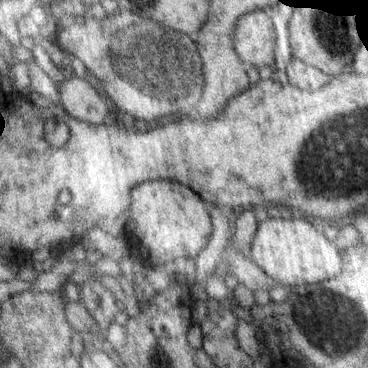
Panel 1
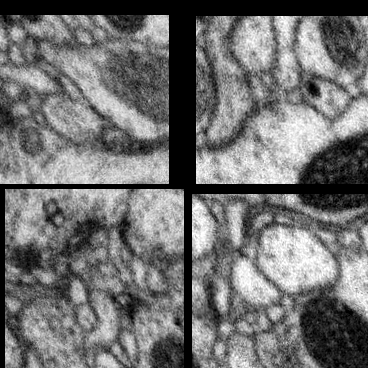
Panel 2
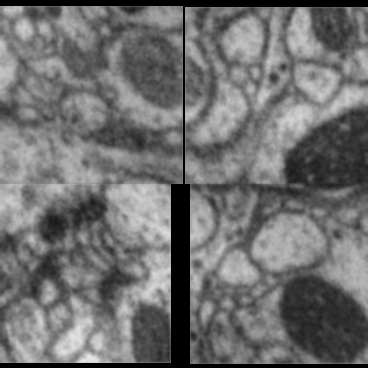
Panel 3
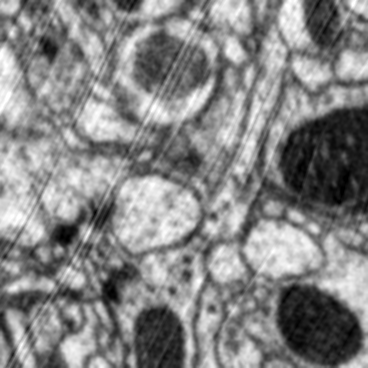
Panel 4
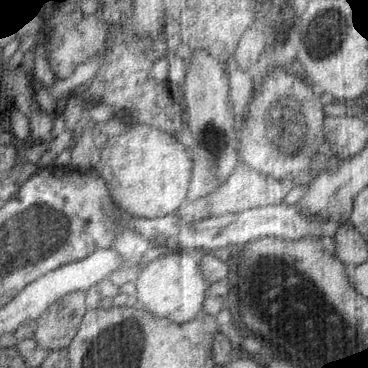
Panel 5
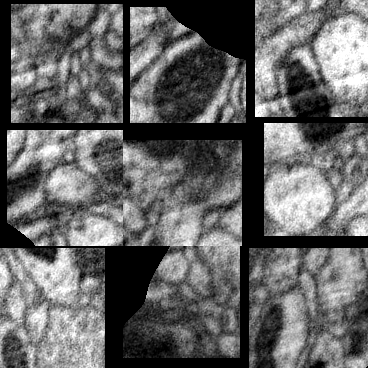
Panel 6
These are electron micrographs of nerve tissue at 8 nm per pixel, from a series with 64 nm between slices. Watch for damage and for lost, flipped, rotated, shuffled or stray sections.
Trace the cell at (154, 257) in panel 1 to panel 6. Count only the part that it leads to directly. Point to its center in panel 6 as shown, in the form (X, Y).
(356, 58)

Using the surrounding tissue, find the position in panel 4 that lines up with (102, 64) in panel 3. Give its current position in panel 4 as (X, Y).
(103, 64)

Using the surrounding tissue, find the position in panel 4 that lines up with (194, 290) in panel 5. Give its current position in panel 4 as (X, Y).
(289, 232)

